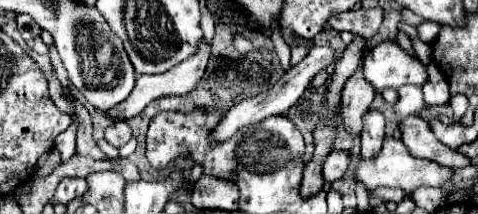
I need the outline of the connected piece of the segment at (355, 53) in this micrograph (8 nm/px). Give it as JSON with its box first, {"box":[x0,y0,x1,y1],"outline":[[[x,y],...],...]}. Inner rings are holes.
{"box":[326,37,364,113],"outline":[[[354,37],[354,41],[346,47],[346,51],[342,53],[342,57],[338,59],[336,63],[336,71],[332,75],[332,83],[328,87],[328,93],[326,93],[326,113],[332,113],[338,103],[340,103],[340,91],[344,87],[344,81],[358,69],[360,61],[362,61],[362,55],[364,55],[364,39],[360,37]]]}

